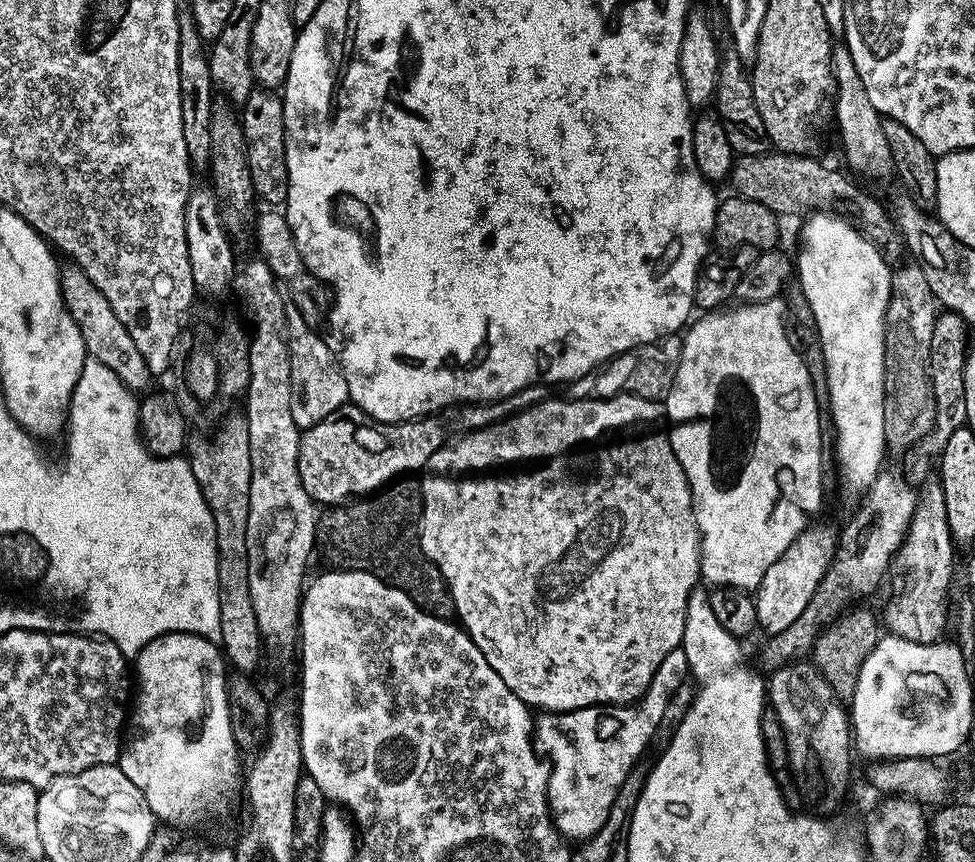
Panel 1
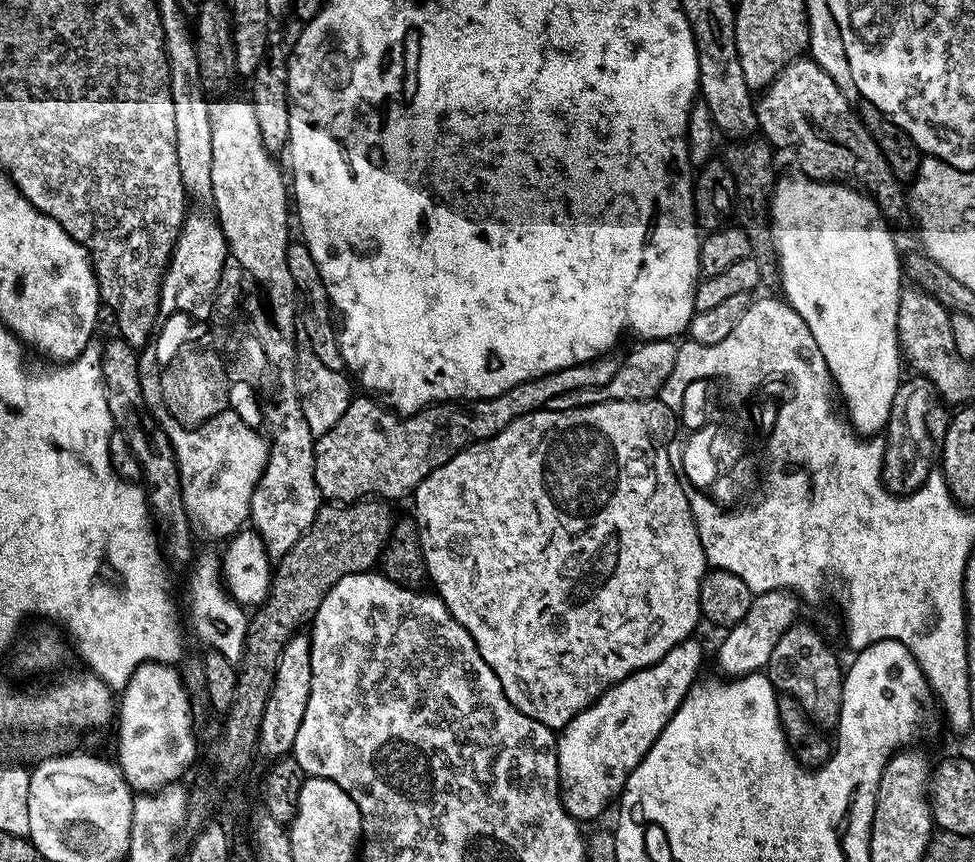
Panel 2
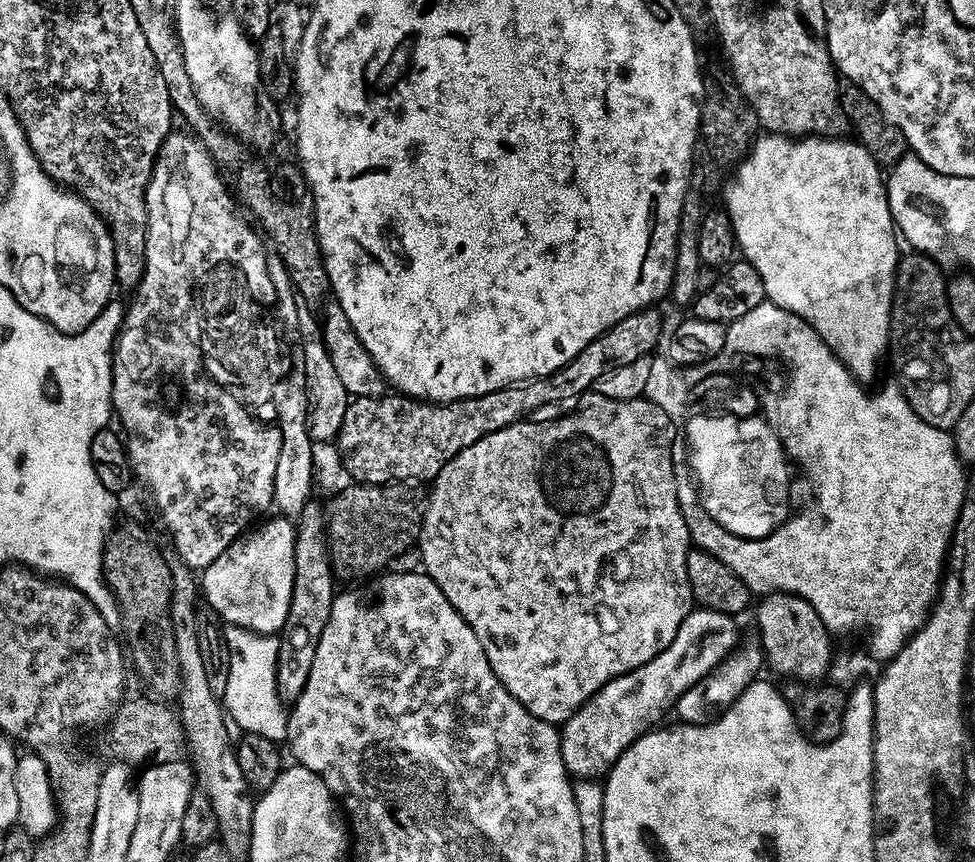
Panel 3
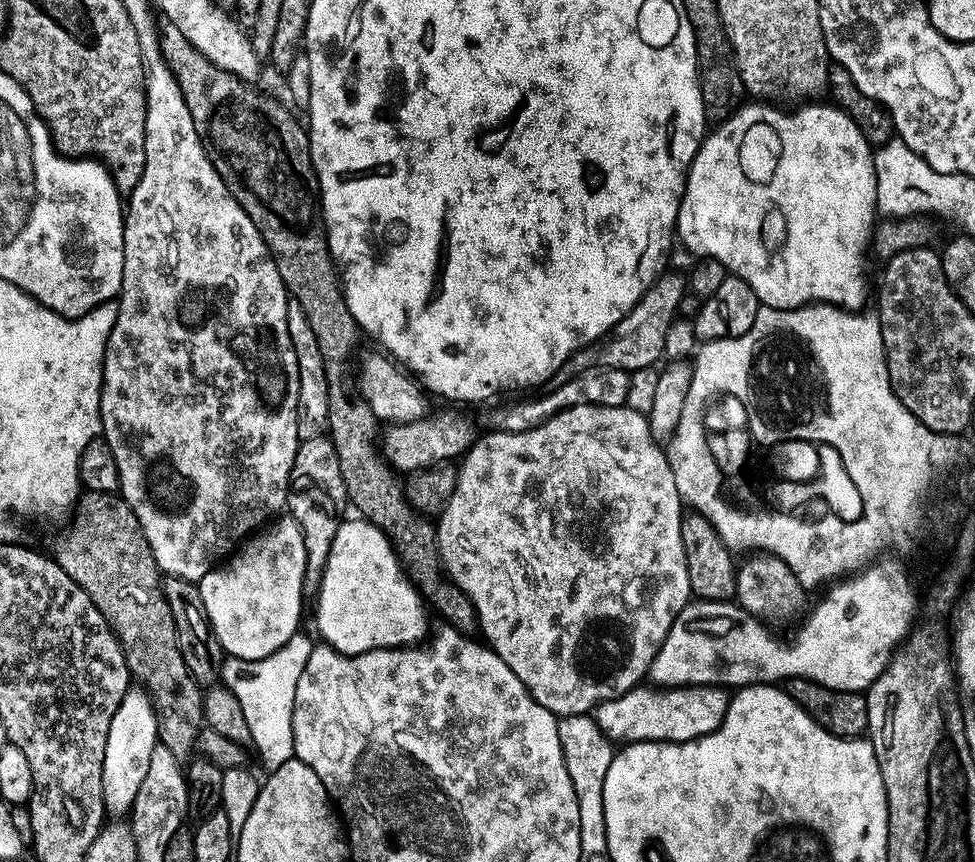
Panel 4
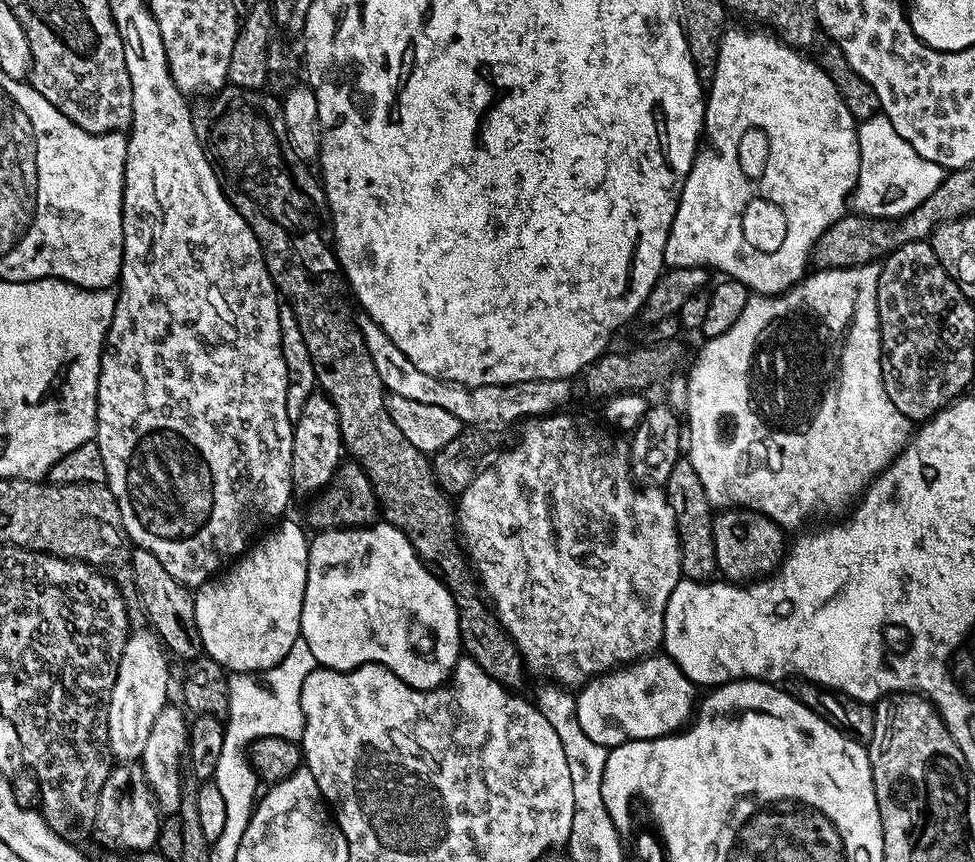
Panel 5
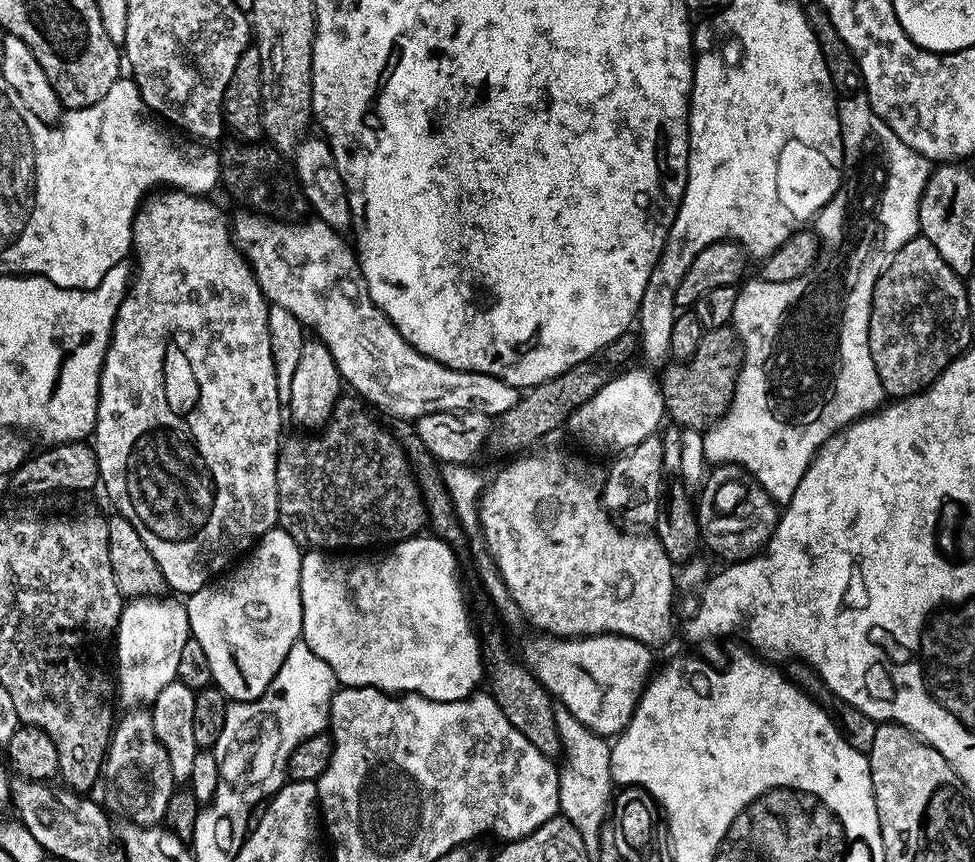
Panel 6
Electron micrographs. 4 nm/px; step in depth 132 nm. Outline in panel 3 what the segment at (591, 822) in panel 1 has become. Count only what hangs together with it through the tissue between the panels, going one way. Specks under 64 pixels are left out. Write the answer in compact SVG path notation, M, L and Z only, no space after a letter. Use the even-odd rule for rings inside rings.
M697 607L678 626L678 634L674 634L670 646L650 662L599 688L559 729L562 762L569 777L596 780L611 772L616 759L639 736L659 725L679 696L686 694L694 682L710 674L734 651L738 643L736 623L726 614Z

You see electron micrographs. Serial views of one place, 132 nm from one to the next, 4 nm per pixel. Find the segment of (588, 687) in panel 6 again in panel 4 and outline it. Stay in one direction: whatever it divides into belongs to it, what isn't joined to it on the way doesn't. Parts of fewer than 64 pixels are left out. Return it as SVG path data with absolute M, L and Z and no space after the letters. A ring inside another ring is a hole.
M715 684L644 687L631 688L618 698L596 705L595 722L610 741L640 744L643 740L662 740L665 744L681 744L708 736L724 721L730 696L723 687Z

